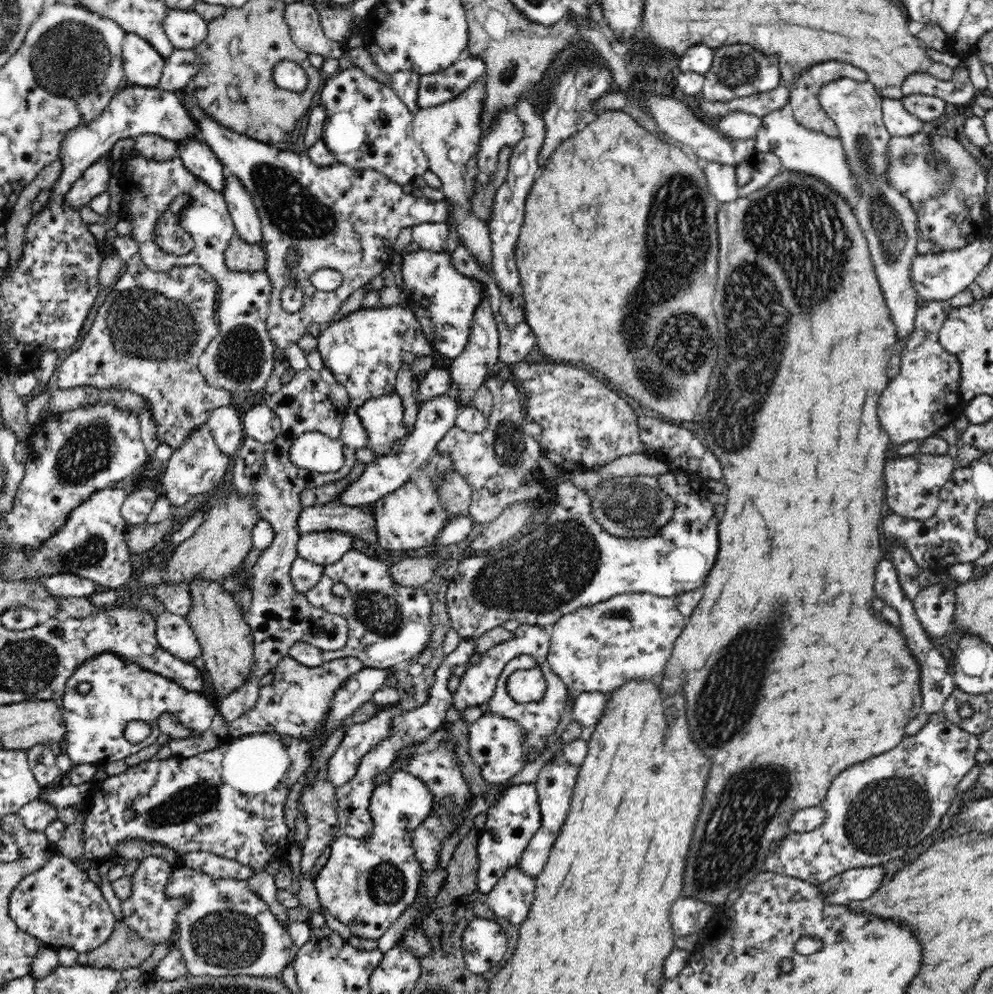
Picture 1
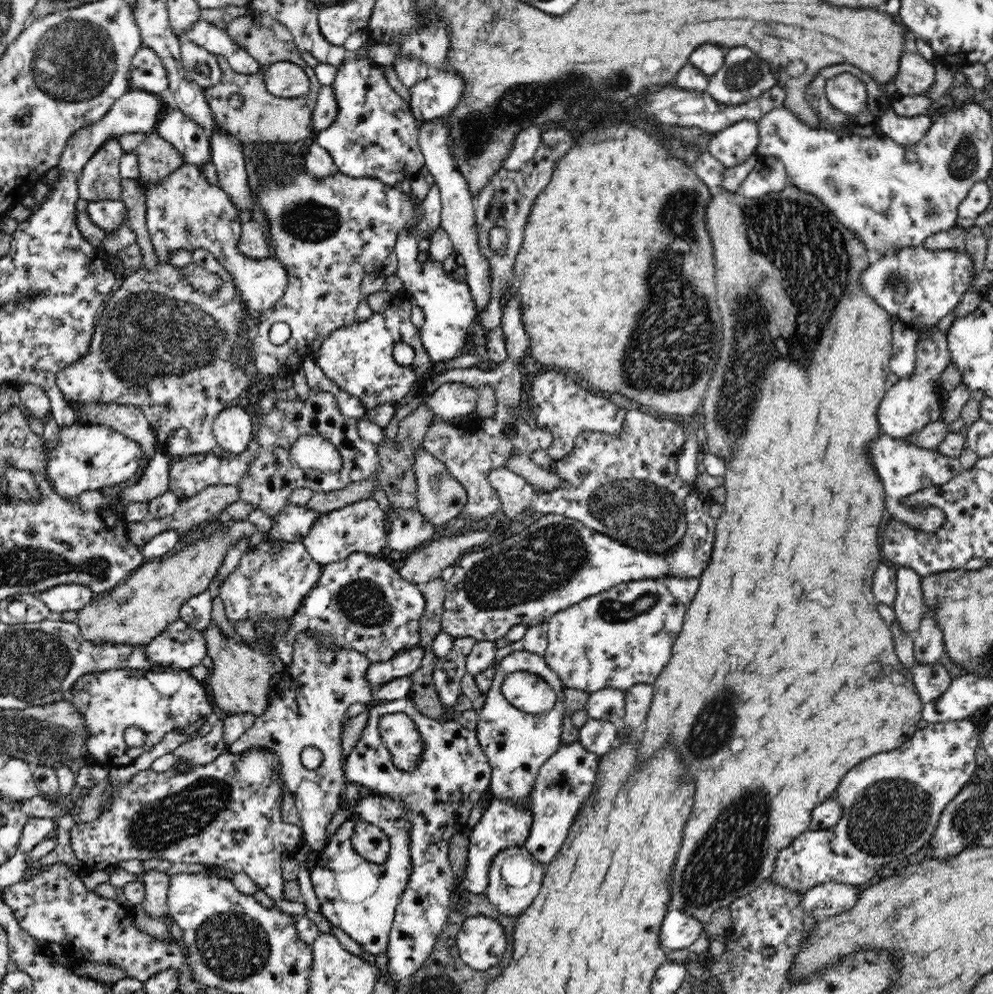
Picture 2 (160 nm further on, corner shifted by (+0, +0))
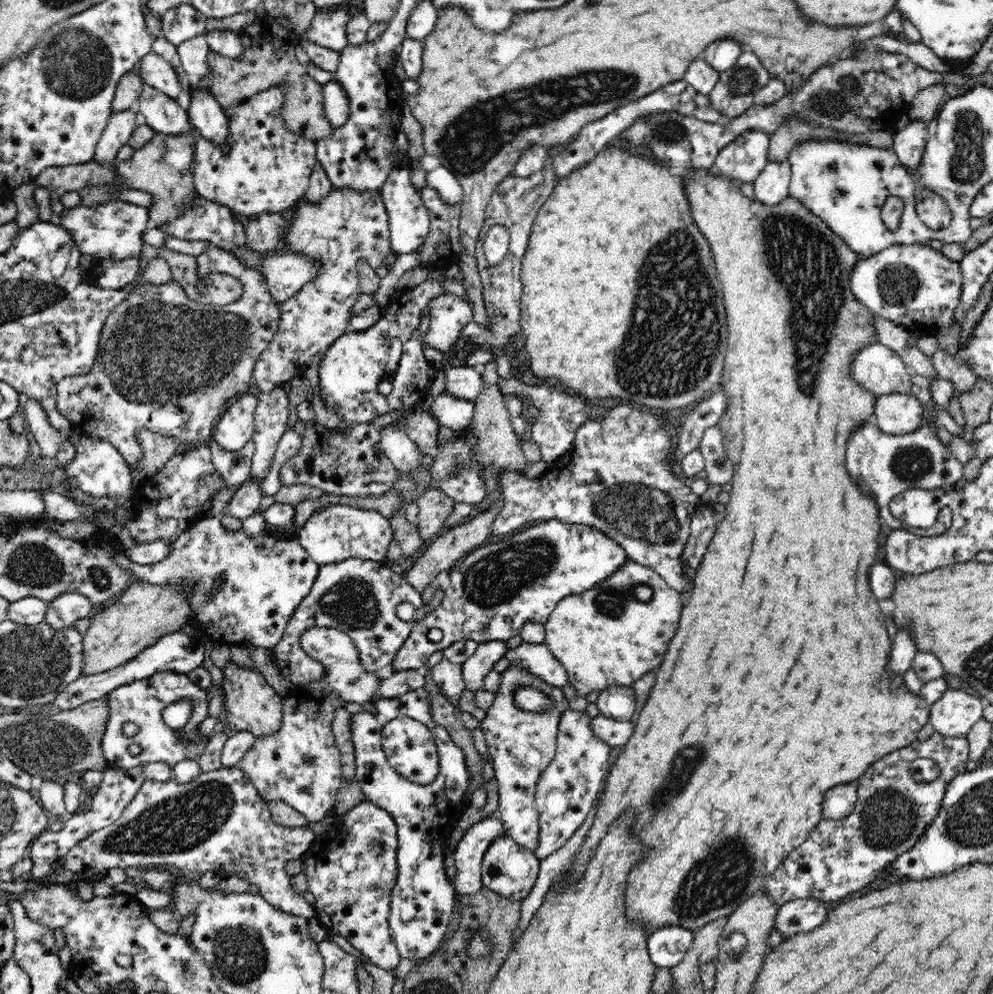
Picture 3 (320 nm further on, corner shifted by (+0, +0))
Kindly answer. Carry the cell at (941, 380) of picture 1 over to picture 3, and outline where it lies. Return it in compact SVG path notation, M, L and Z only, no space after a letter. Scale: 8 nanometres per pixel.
M892 393L876 399L873 421L889 435L907 435L922 427L926 420L924 405L910 393Z

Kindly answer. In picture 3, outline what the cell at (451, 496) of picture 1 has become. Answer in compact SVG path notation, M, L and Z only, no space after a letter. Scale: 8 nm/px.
M431 489L424 492L420 498L415 500L418 507L418 532L422 540L434 538L444 525L446 518L452 512L455 500L446 493Z

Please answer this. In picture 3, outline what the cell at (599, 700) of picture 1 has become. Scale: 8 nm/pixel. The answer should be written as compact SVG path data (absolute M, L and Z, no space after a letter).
M616 685L608 687L596 700L600 714L613 720L631 721L636 713L636 693L632 687Z

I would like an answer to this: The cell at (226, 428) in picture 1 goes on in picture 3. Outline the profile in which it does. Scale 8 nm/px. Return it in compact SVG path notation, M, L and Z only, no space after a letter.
M246 393L217 420L213 428L213 439L224 450L240 451L253 440L256 404L258 397Z

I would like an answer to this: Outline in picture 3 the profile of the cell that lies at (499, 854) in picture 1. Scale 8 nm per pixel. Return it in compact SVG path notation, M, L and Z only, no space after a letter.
M491 815L473 824L457 842L453 857L456 861L455 890L459 895L474 894L484 887L482 864L490 843L505 834L498 815Z

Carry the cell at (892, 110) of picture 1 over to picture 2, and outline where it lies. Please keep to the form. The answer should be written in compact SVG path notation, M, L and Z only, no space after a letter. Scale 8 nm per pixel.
M890 108L879 119L880 132L902 146L914 146L928 132L933 123L930 119L928 114L912 118L900 116Z

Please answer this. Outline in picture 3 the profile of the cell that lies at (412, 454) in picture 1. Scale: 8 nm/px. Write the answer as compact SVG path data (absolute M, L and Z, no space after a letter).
M447 366L445 369L445 393L460 399L474 401L484 387L481 368Z

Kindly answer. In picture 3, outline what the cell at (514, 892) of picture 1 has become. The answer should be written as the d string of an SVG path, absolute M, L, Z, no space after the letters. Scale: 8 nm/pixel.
M508 835L496 837L486 849L486 854L484 854L482 864L483 886L500 896L506 897L506 899L522 902L536 882L539 867L539 859L534 853L530 853L530 850L520 846Z

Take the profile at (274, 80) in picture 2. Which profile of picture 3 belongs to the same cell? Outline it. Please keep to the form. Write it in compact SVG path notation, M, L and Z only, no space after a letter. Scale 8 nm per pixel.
M270 86L225 110L229 132L227 150L230 150L225 155L219 152L218 145L197 137L192 170L199 196L250 219L266 212L282 214L302 203L317 160L316 143L314 139L288 131L279 112L284 95L284 87Z

